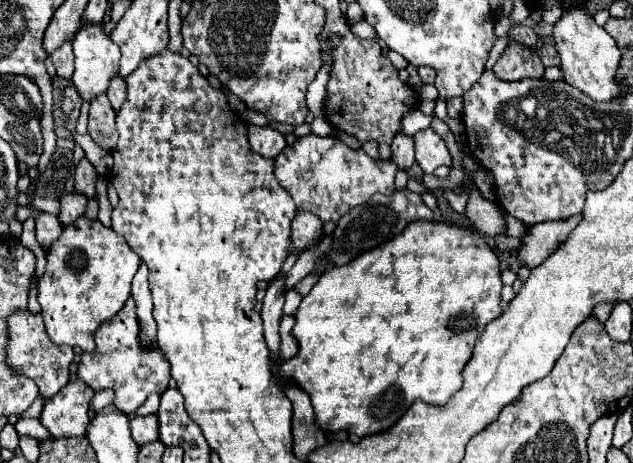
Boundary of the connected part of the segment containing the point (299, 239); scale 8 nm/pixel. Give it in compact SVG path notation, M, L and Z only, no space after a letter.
M300 210L292 222L292 246L290 248L304 250L320 236L320 230L322 230L322 222L318 220L318 216Z

